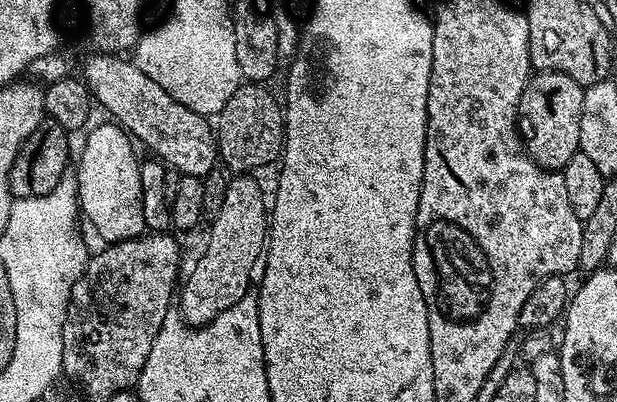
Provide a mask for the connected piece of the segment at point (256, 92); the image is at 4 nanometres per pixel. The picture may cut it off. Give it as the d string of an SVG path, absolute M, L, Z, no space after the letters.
M258 83L241 84L238 91L226 101L216 117L217 154L221 162L233 174L250 173L258 167L272 164L283 154L284 112L283 106Z

